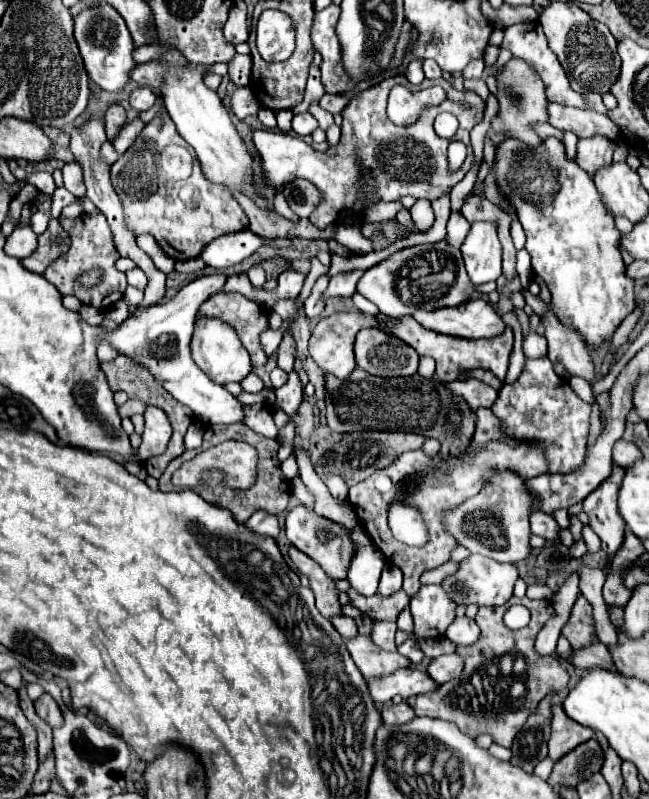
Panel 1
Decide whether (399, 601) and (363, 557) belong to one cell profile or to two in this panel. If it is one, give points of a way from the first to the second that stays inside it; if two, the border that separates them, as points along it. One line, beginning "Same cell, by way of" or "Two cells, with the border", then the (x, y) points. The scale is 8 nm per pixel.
Two cells, with the border (350, 587), (355, 588), (360, 594), (362, 594), (362, 596), (370, 597), (378, 593)

